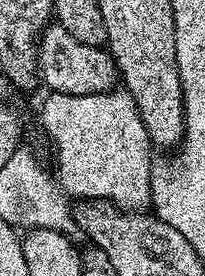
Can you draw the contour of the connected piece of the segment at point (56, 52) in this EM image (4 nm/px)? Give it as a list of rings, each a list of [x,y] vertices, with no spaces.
[[[50,22],[43,28],[35,52],[37,79],[44,83],[51,93],[66,95],[99,95],[103,91],[112,90],[119,79],[119,71],[111,52],[103,47],[81,45],[81,41],[73,41],[66,29],[61,29],[57,22]]]

